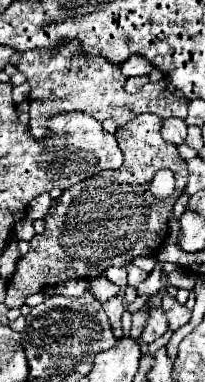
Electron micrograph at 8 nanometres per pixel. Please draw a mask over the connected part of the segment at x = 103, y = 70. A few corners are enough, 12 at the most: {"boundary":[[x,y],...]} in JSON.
{"boundary":[[28,50],[30,132],[82,110],[120,126],[144,112],[186,118],[188,100],[162,82],[128,94],[104,58]]}

